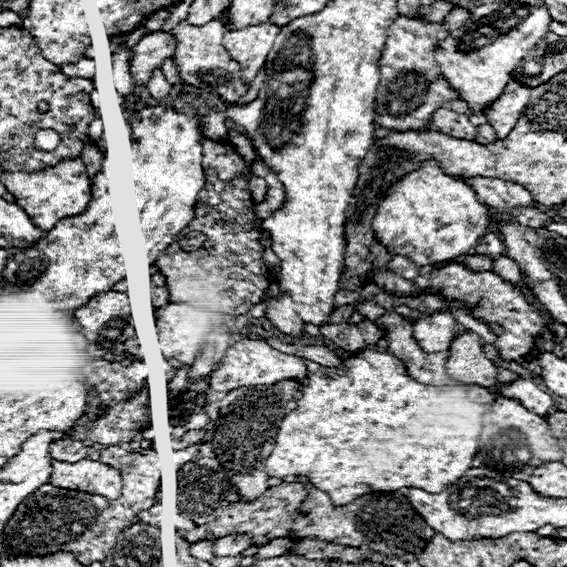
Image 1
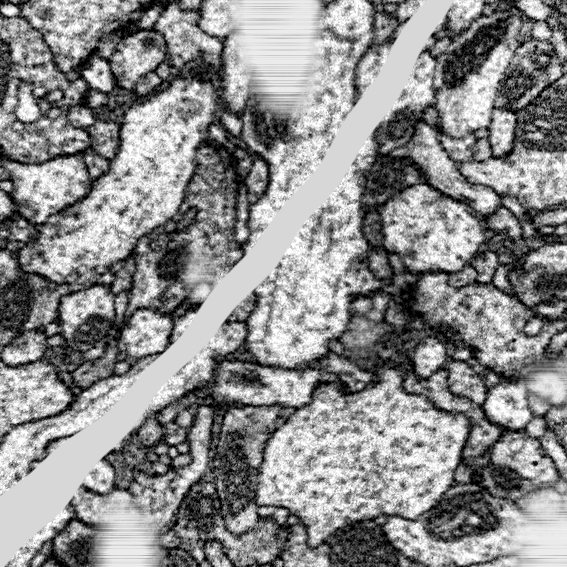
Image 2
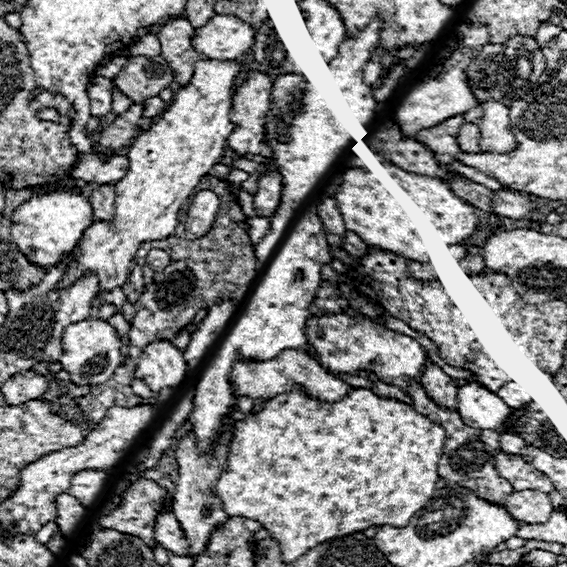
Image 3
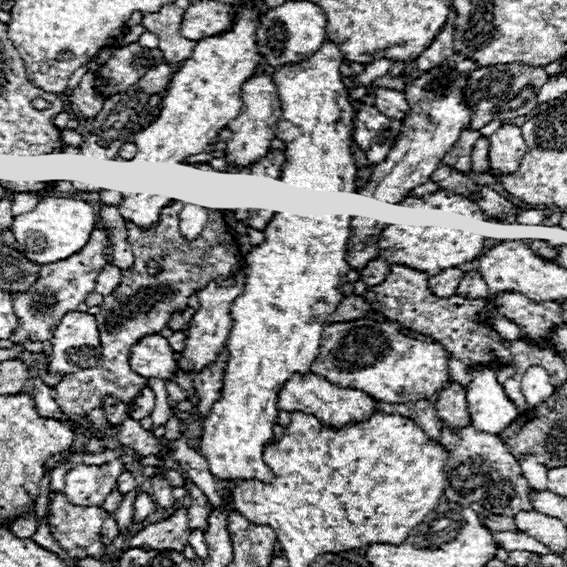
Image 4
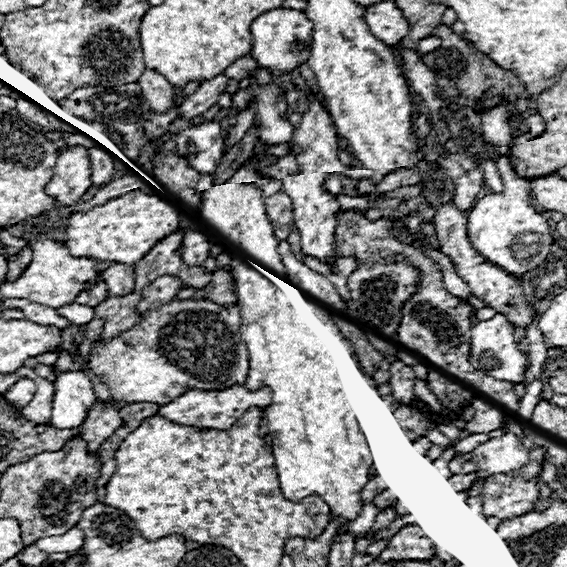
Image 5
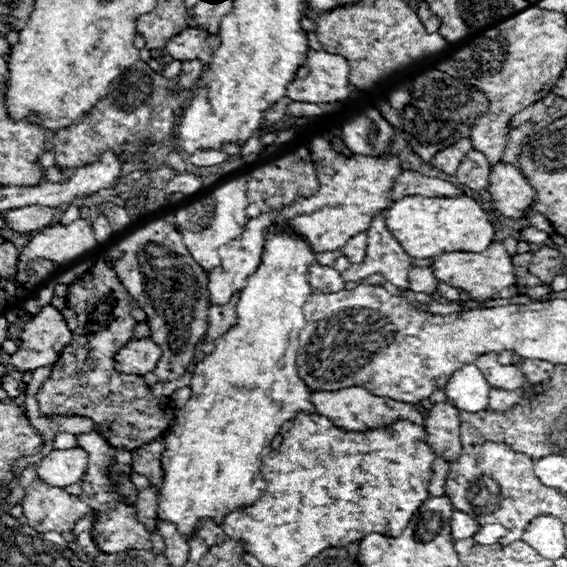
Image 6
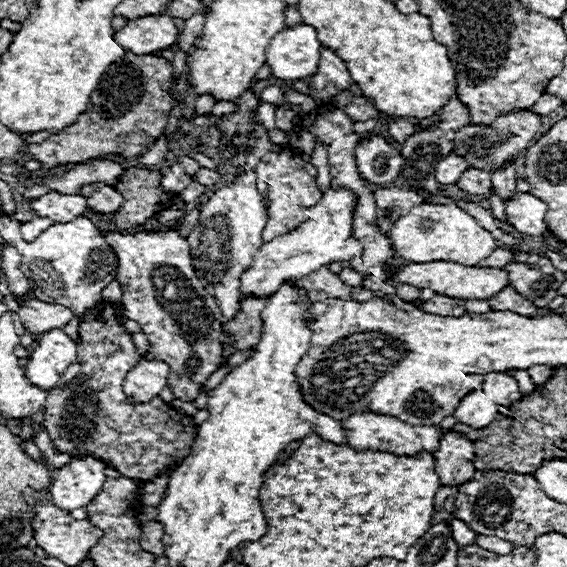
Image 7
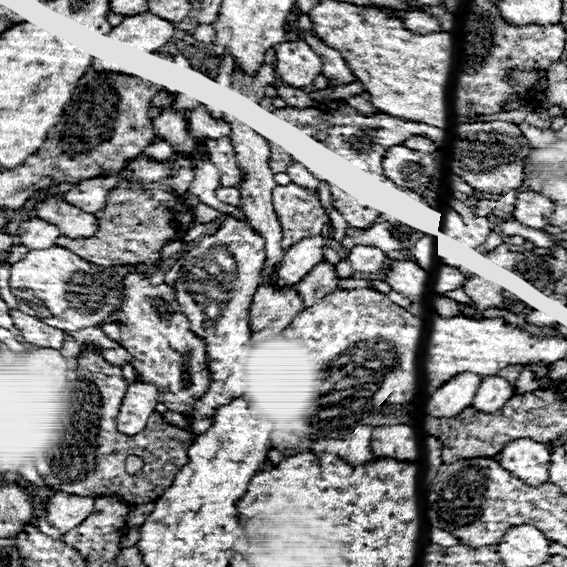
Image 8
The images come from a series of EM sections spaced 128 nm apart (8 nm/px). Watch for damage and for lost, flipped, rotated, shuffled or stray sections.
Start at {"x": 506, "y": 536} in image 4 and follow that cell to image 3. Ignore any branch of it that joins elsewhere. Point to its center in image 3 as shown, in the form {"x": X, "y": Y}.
{"x": 562, "y": 530}

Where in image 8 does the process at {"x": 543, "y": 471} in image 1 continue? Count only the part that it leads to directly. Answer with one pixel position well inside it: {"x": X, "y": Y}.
{"x": 524, "y": 549}

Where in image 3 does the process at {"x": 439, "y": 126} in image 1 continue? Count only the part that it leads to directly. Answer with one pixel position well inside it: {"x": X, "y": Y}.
{"x": 440, "y": 140}

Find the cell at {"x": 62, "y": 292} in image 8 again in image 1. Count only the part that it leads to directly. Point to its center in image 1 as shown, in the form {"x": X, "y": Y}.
{"x": 61, "y": 192}

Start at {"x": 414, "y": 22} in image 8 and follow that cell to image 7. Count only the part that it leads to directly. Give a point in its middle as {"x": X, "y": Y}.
{"x": 407, "y": 5}

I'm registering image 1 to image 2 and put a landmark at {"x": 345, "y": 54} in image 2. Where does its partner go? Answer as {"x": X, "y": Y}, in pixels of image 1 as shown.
{"x": 358, "y": 47}

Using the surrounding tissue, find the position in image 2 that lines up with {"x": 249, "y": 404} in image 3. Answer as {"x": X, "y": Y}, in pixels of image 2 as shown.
{"x": 279, "y": 419}

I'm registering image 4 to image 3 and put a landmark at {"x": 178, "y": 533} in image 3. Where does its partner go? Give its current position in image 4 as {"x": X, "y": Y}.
{"x": 214, "y": 535}

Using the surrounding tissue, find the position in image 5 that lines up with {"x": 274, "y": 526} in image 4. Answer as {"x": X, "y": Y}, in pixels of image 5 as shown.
{"x": 280, "y": 521}

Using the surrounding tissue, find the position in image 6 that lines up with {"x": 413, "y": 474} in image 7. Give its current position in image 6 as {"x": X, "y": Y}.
{"x": 401, "y": 459}

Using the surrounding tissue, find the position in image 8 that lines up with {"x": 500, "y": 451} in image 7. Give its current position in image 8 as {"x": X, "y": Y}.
{"x": 471, "y": 438}

